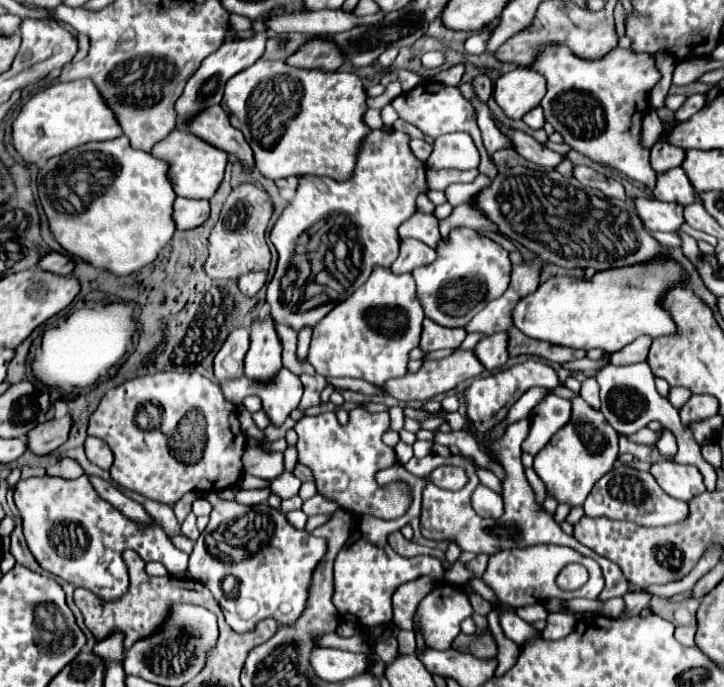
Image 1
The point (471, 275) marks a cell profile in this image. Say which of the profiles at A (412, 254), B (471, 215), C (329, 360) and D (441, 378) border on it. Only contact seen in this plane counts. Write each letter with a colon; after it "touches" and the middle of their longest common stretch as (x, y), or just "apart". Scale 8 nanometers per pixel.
A: touches (428, 263)
B: touches (459, 226)
C: touches (416, 294)
D: apart

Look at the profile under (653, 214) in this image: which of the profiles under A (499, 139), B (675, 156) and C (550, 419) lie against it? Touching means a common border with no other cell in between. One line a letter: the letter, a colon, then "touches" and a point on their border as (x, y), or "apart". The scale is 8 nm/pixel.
A: apart
B: apart
C: apart

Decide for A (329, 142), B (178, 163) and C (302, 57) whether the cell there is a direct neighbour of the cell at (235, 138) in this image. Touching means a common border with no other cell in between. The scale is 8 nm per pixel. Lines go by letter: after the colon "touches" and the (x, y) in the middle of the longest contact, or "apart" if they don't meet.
A: touches (247, 143)
B: touches (209, 143)
C: apart

